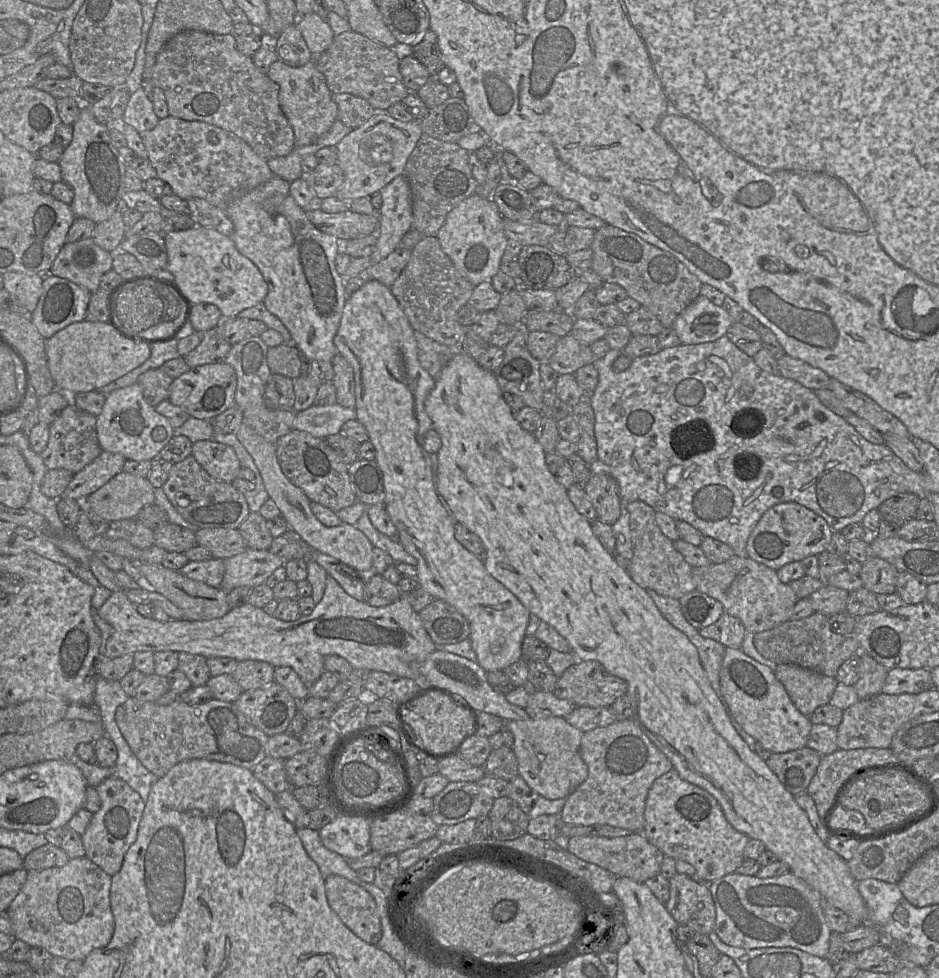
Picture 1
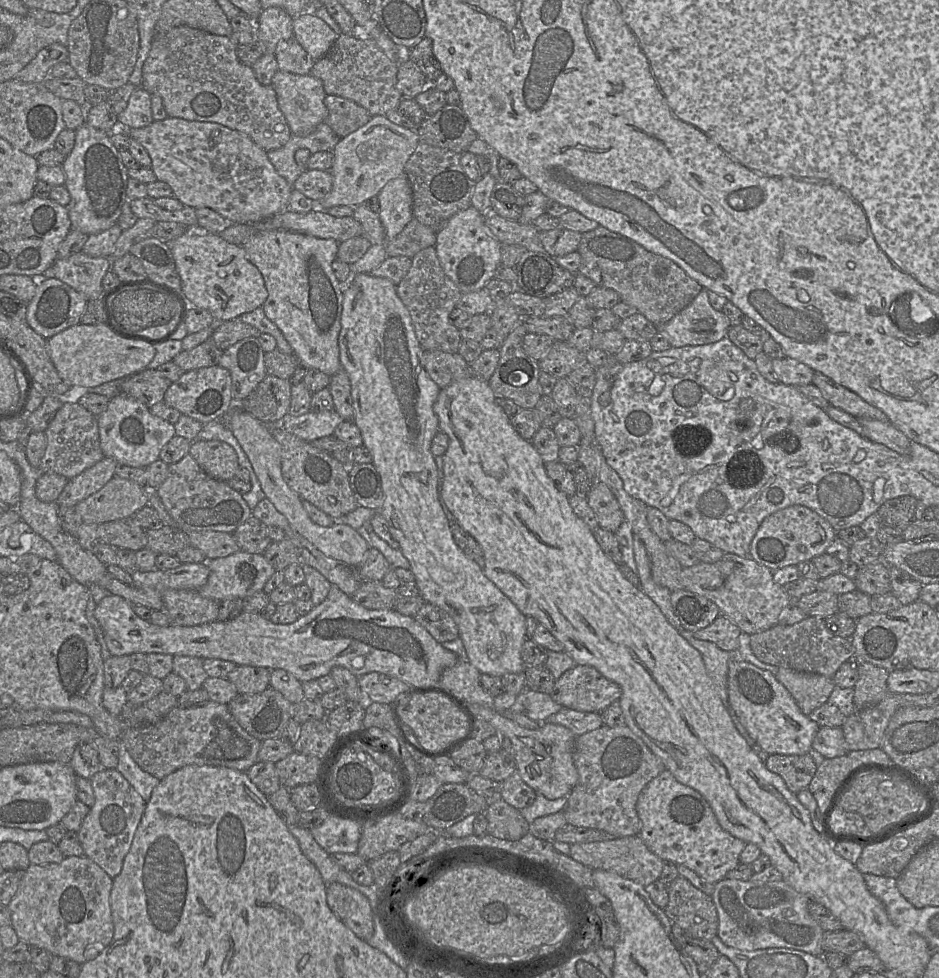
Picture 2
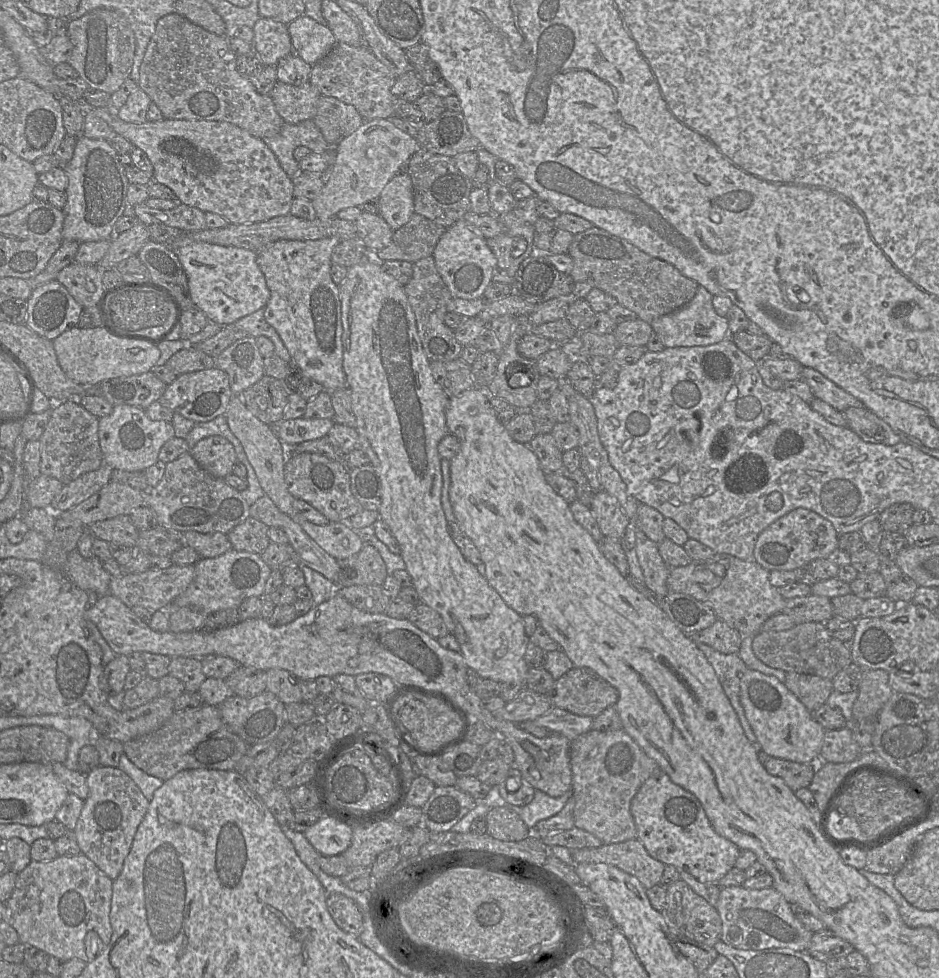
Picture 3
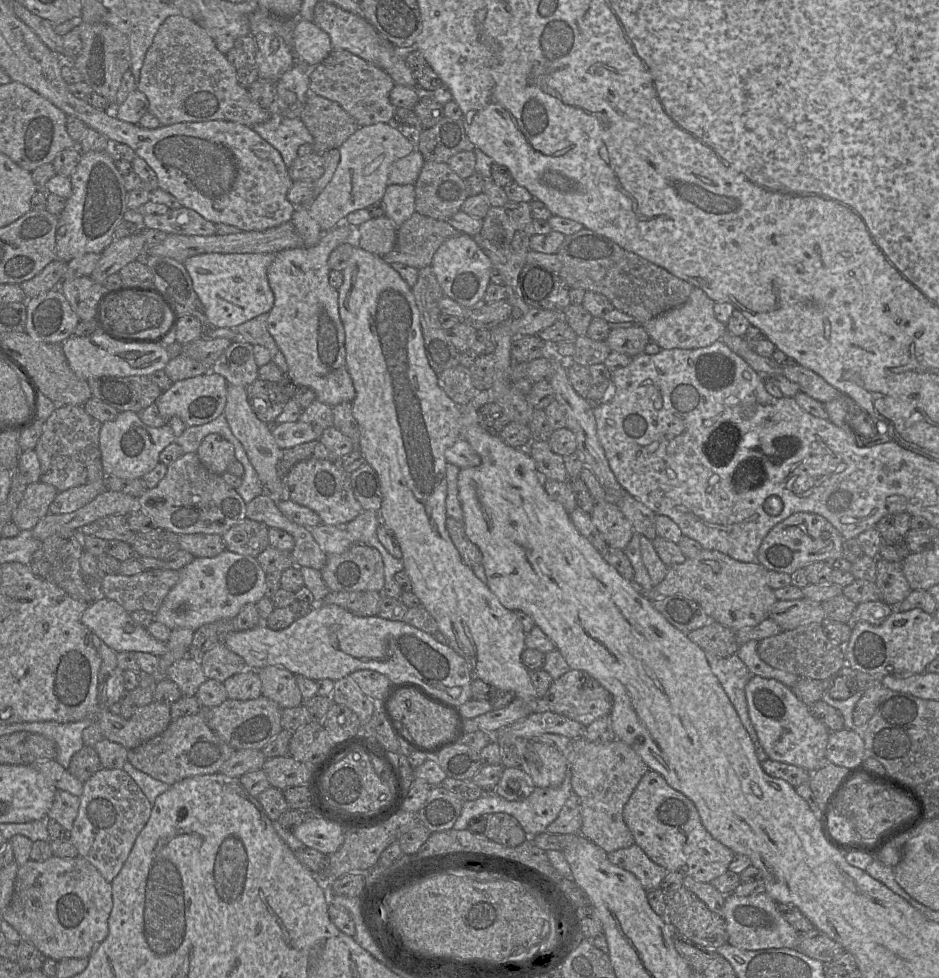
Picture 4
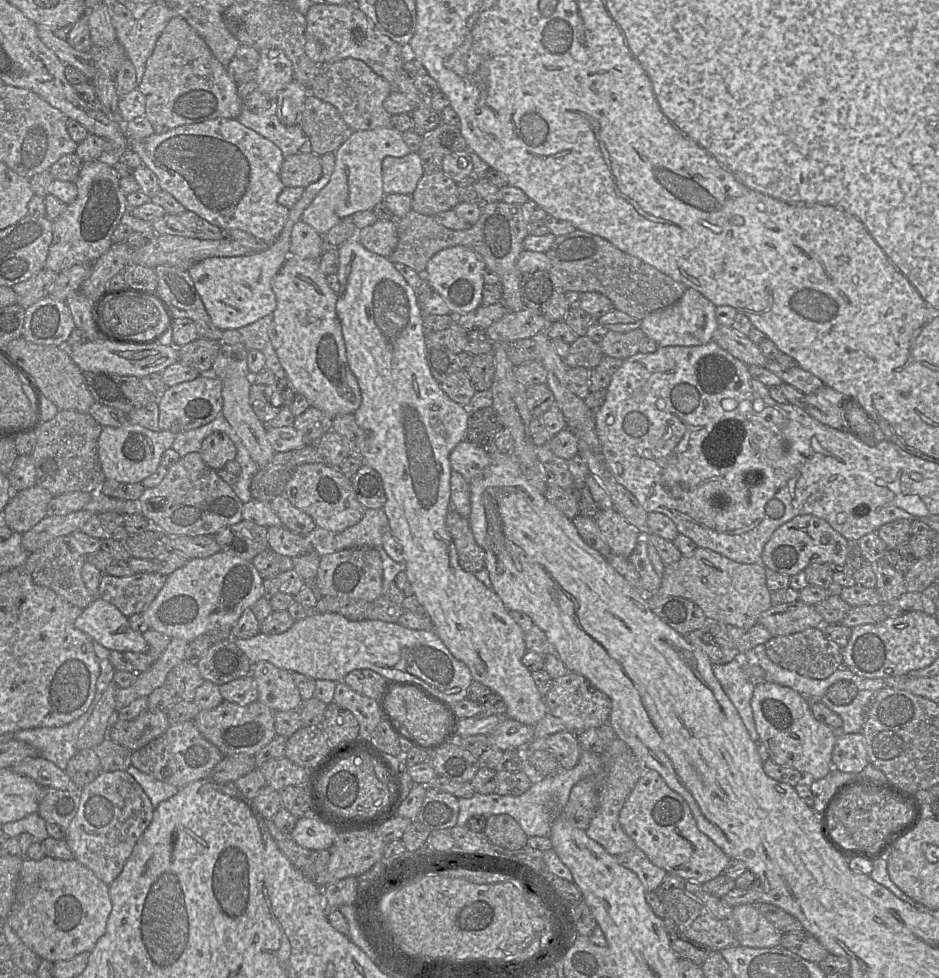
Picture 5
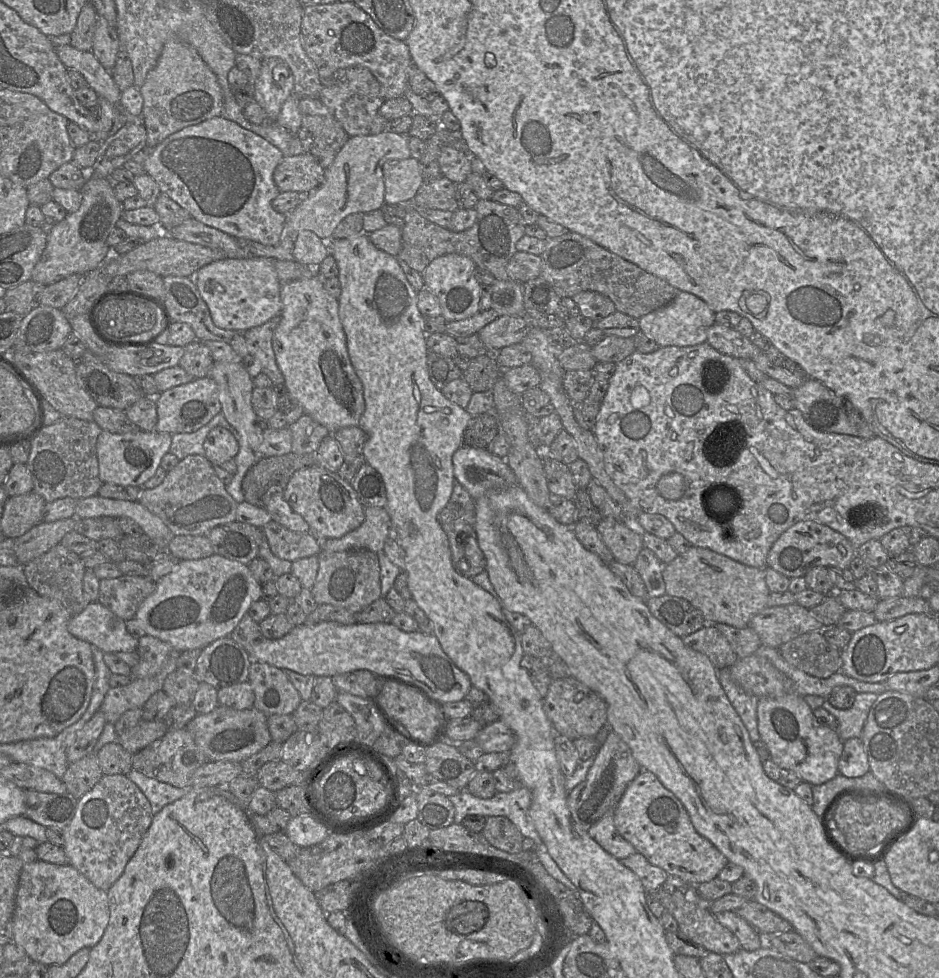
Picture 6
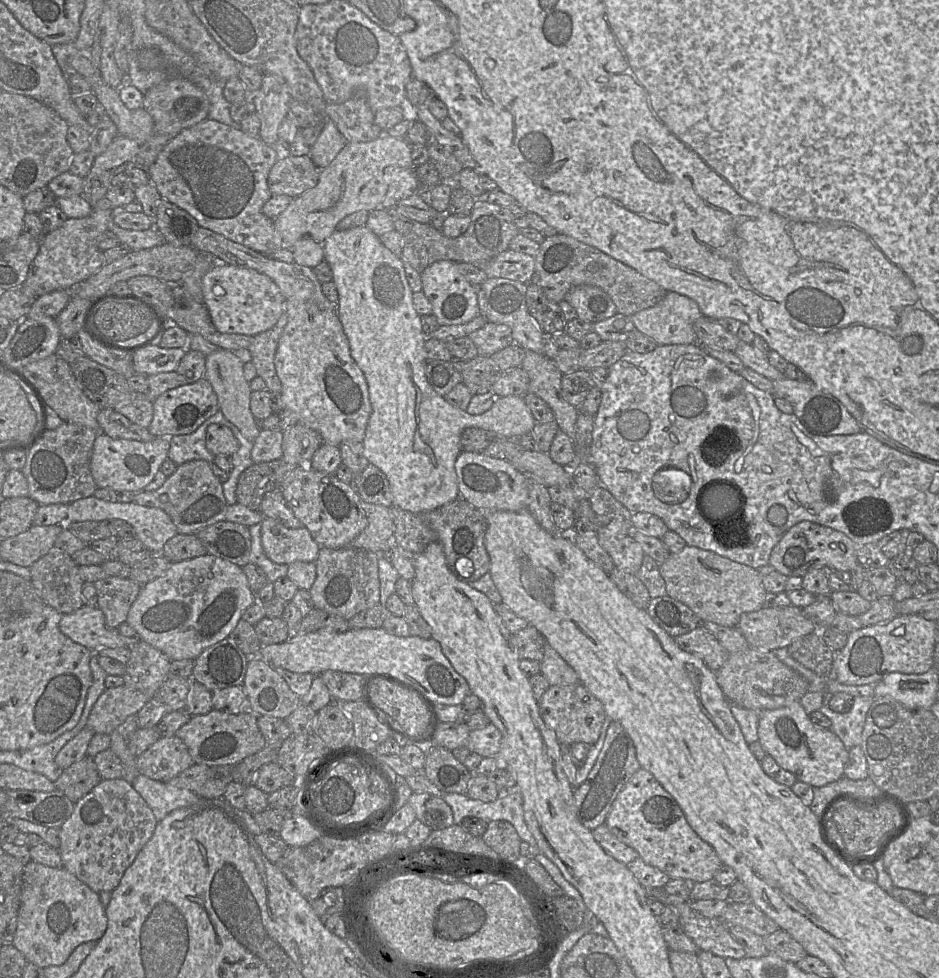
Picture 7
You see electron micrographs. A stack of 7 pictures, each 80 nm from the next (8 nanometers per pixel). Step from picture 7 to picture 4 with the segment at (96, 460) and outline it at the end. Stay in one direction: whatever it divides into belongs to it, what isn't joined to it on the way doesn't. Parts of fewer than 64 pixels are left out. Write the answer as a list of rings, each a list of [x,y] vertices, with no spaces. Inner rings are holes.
[[[120,412],[115,420],[104,422],[100,430],[99,443],[104,474],[122,479],[142,478],[160,462],[161,451],[175,441],[176,437],[168,423],[154,428],[144,424],[135,412]]]

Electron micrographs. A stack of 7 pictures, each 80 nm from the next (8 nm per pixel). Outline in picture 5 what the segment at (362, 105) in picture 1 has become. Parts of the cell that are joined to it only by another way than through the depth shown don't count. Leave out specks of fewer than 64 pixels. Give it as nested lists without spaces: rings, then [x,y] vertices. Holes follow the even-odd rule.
[[[311,94],[305,99],[300,127],[311,142],[312,152],[320,157],[335,152],[354,133],[333,105]]]

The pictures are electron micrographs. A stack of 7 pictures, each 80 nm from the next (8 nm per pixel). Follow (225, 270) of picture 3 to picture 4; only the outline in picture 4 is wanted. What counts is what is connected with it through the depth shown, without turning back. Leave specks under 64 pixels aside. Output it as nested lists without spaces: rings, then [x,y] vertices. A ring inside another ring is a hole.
[[[207,253],[192,256],[183,263],[191,277],[210,326],[236,328],[260,314],[268,313],[274,304],[267,269],[276,253]]]

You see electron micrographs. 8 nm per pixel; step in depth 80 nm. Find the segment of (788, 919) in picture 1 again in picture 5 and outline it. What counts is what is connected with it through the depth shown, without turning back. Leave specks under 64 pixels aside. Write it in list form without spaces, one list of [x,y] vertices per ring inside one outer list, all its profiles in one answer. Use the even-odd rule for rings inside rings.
[[[754,904],[738,905],[733,908],[738,923],[736,943],[751,948],[780,946],[782,934]]]

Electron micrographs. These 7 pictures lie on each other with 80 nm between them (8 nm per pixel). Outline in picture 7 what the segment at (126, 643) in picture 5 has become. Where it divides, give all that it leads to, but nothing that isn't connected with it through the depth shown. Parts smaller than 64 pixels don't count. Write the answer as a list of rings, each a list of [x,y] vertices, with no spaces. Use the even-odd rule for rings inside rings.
[[[84,605],[70,614],[63,614],[59,629],[72,641],[92,652],[103,648],[127,647],[125,638],[118,629],[107,625],[105,615],[99,607]]]

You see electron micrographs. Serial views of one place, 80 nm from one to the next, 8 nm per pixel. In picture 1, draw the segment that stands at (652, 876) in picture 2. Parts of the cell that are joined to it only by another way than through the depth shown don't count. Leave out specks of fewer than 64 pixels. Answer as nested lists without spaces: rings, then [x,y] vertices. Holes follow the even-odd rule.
[[[641,832],[620,837],[574,836],[569,839],[567,849],[578,858],[598,865],[616,877],[627,877],[639,883],[658,874],[664,858],[664,854]]]

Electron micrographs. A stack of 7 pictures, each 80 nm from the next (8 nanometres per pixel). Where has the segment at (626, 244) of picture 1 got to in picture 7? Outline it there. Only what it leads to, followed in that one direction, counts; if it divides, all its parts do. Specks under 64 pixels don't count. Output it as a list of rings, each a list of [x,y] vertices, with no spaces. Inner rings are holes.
[[[563,233],[546,237],[540,244],[540,249],[535,257],[532,282],[543,290],[550,301],[557,304],[564,300],[566,294],[576,286],[596,286],[609,295],[616,306],[617,313],[627,317],[655,306],[668,292],[634,268]]]

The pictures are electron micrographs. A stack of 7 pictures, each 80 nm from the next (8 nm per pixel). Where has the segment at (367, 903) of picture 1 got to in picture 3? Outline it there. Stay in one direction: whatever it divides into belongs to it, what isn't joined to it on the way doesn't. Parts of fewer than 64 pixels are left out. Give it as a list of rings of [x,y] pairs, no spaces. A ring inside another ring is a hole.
[[[327,893],[326,905],[335,923],[345,932],[359,937],[363,931],[363,916],[358,905],[340,893]]]

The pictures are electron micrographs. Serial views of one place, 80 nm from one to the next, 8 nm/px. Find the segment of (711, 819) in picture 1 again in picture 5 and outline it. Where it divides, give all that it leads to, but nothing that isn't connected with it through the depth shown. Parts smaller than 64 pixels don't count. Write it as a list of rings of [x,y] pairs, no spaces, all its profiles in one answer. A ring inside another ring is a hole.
[[[646,769],[626,799],[619,822],[623,830],[649,860],[667,874],[696,883],[706,883],[721,875],[731,859],[707,835],[702,833],[688,803],[669,788],[661,775]]]

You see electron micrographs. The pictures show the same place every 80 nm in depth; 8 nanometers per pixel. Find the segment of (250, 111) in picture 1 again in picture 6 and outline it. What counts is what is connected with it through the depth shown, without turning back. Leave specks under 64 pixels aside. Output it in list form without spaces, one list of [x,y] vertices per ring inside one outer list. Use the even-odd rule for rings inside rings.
[[[179,39],[168,40],[156,66],[139,88],[143,97],[142,123],[147,131],[146,148],[154,148],[181,129],[219,117],[223,94],[217,76],[196,49]]]

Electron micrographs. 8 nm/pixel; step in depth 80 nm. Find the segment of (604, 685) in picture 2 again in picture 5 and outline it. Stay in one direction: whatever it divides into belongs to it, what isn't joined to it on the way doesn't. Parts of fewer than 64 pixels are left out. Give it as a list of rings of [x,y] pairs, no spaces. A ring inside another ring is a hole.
[[[575,672],[553,680],[551,688],[544,696],[547,712],[561,719],[568,732],[581,733],[600,727],[609,722],[612,703],[610,698],[594,687],[588,679]]]

